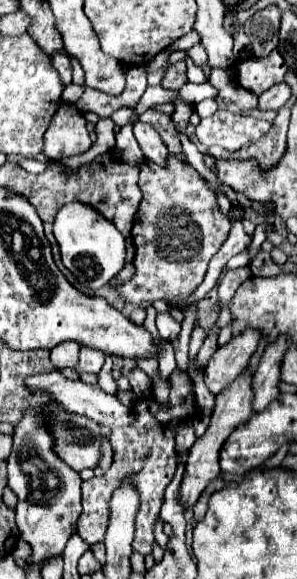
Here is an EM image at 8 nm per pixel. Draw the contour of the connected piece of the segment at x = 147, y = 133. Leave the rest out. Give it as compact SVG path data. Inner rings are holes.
M135 122L133 124L133 134L145 154L147 160L159 164L159 166L167 166L167 156L169 156L169 150L165 146L165 142L161 140L161 136L157 134L157 130L149 124L143 124L143 122Z

